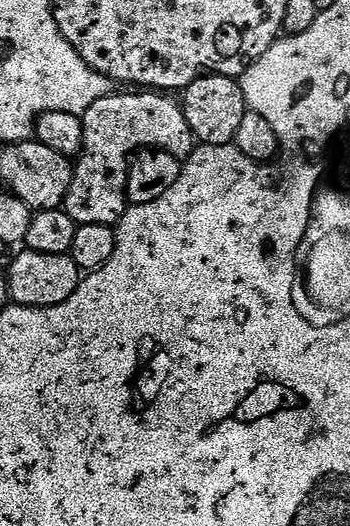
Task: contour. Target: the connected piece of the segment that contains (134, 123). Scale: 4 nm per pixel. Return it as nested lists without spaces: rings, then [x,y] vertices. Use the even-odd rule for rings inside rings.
[[[115,91],[104,99],[96,99],[92,107],[83,113],[82,126],[84,127],[84,143],[82,151],[73,162],[74,174],[72,183],[68,187],[65,211],[72,215],[78,225],[100,223],[111,227],[117,226],[128,208],[126,199],[126,173],[135,153],[143,149],[159,149],[168,155],[179,159],[189,158],[196,148],[194,132],[188,127],[188,119],[184,119],[184,111],[173,96],[162,91]]]

